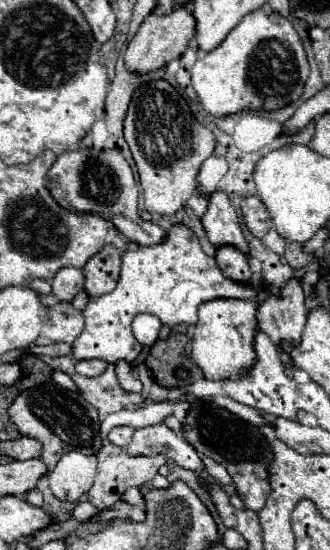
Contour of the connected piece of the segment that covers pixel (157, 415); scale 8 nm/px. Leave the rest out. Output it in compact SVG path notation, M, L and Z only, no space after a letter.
M152 402L140 408L124 408L120 412L114 412L110 416L106 416L100 422L100 436L106 438L108 432L116 426L132 426L132 428L146 428L146 426L154 426L158 422L164 420L164 416L174 412L174 406L178 402Z

